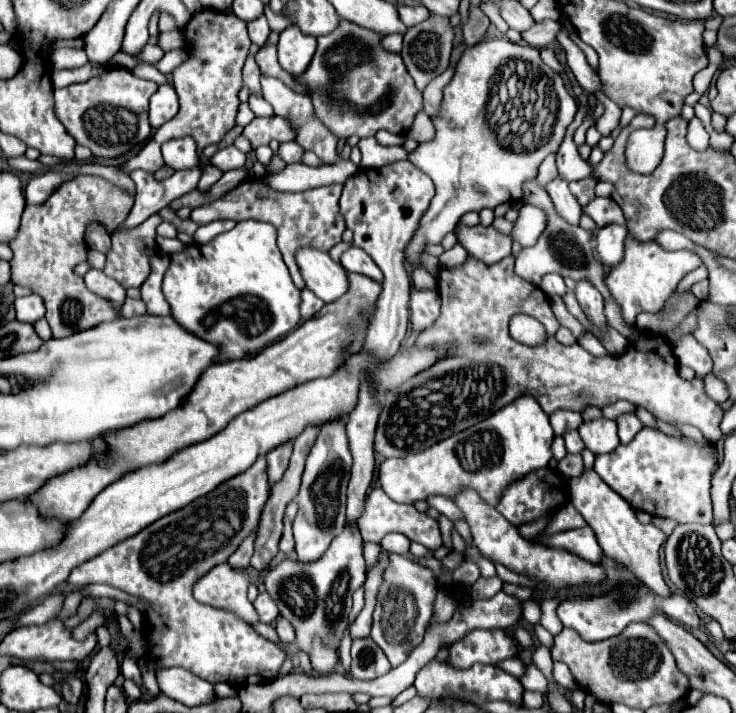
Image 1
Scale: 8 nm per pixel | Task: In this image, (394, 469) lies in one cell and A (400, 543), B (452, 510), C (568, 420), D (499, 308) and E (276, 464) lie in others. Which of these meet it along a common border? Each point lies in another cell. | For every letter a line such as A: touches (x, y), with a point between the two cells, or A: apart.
A: apart
B: touches (440, 495)
C: touches (551, 426)
D: touches (475, 424)
E: apart

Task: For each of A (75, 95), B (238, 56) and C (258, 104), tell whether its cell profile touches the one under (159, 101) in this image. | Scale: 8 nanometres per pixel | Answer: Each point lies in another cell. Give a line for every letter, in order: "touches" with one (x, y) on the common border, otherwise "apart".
A: touches (148, 109)
B: touches (177, 111)
C: apart

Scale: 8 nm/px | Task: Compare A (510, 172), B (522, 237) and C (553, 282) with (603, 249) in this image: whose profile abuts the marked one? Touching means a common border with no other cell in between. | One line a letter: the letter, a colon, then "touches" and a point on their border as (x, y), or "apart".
A: apart
B: apart
C: apart

